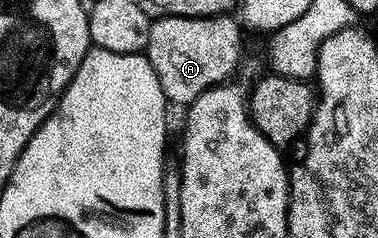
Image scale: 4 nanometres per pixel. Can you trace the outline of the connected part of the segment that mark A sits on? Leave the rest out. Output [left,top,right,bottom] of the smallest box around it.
[147,16,241,107]

